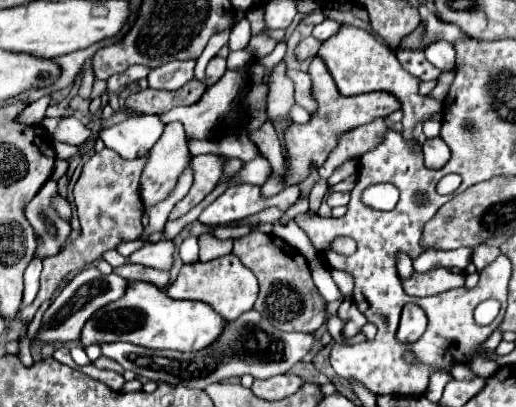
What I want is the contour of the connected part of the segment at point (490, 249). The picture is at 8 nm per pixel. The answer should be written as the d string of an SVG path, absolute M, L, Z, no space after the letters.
M482 244L482 246L476 246L476 250L472 254L472 262L474 262L474 266L488 266L496 260L498 254L500 254L500 250L496 246Z

